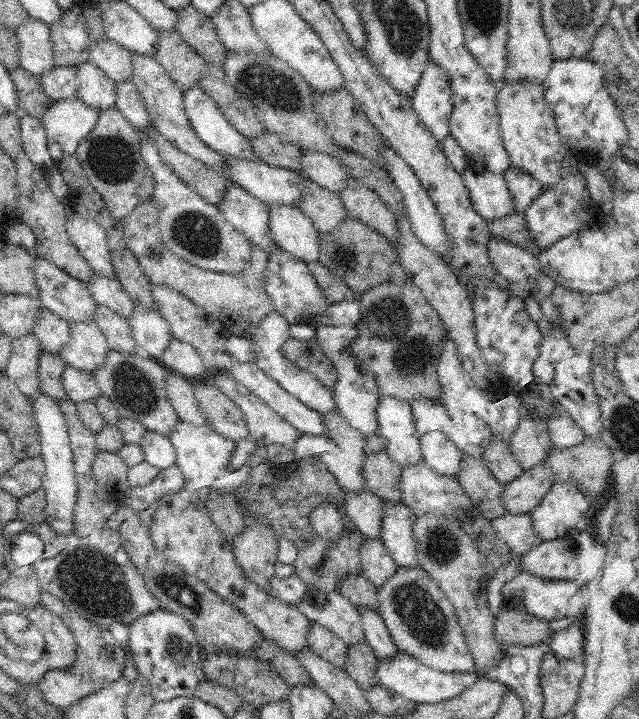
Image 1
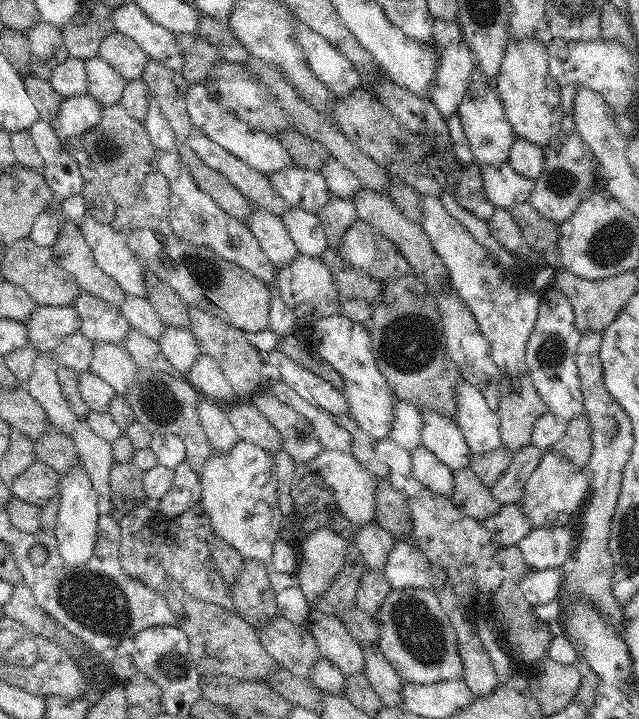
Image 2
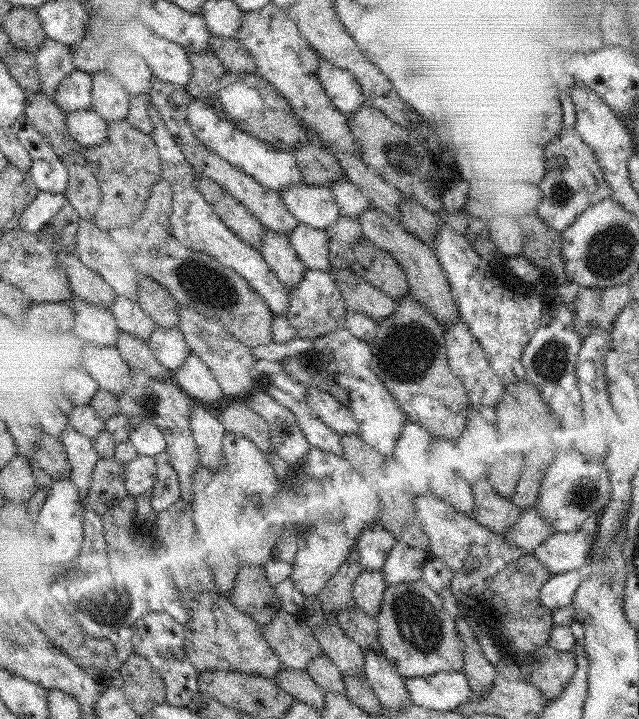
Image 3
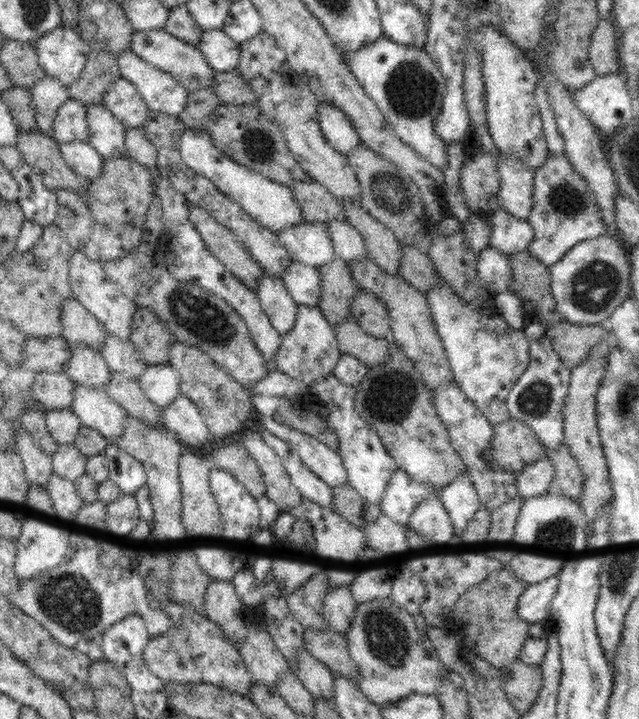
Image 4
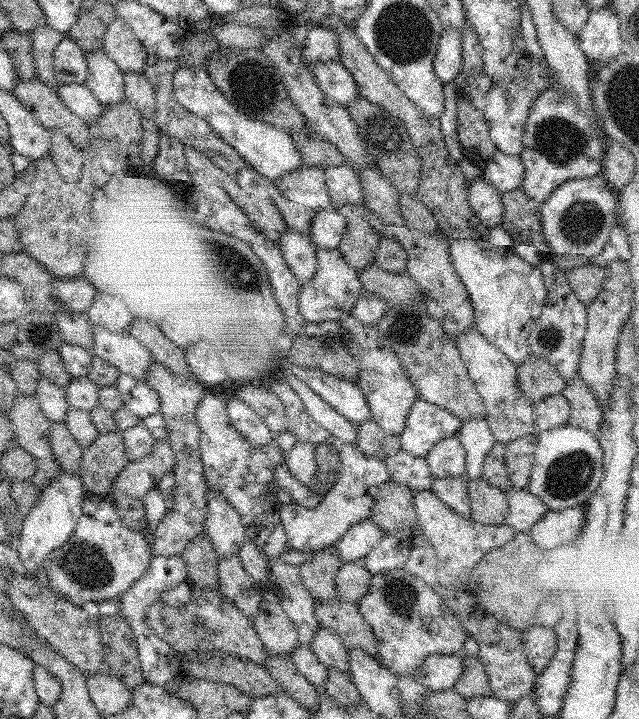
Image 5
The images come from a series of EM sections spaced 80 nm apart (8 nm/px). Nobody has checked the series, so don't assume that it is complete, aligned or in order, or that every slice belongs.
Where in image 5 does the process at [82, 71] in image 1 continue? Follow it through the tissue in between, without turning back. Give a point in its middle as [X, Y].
[105, 80]

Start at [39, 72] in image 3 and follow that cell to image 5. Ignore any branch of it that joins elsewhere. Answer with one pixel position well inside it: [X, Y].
[44, 39]

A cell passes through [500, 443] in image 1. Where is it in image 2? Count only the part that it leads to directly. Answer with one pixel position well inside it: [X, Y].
[490, 467]

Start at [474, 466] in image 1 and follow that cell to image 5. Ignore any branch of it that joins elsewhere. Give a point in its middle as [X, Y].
[489, 505]

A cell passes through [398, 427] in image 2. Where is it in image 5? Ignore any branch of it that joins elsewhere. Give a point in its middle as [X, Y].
[427, 425]

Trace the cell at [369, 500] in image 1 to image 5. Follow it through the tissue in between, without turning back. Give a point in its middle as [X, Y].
[362, 538]

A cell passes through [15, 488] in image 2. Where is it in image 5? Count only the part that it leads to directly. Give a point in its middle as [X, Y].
[16, 461]

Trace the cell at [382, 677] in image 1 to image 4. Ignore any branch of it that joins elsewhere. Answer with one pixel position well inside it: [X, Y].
[419, 713]

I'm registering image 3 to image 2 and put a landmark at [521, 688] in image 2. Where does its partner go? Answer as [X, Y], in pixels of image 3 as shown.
[520, 677]

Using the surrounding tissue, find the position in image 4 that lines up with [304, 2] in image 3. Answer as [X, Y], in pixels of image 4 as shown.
[295, 31]

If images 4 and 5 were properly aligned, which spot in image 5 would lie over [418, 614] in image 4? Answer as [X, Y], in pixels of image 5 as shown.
[431, 577]

